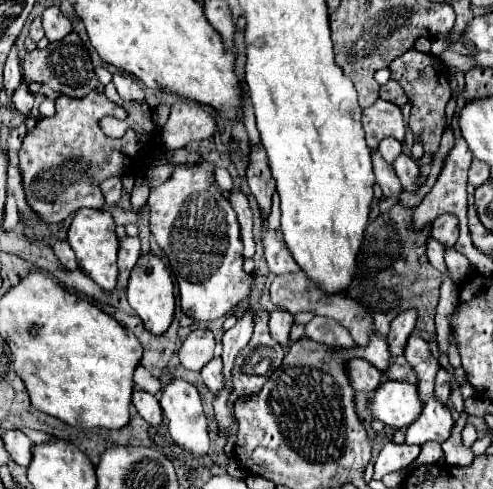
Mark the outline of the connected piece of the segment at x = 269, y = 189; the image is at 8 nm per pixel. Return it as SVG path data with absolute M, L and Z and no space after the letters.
M263 145L251 147L251 163L247 167L247 183L253 193L253 197L259 203L261 217L267 217L271 213L271 197L275 193L275 179L271 175L267 153Z

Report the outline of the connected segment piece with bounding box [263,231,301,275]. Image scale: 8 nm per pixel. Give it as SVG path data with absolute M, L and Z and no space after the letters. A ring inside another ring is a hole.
M263 231L263 247L265 247L265 259L269 263L269 271L281 275L289 271L301 271L297 269L297 263L289 255L289 249L285 247L283 241L277 239L275 231Z

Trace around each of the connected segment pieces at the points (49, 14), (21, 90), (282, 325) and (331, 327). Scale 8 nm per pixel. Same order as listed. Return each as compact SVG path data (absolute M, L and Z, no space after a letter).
M47 7L43 11L43 29L49 41L57 41L71 33L71 21L59 11L59 7Z
M19 85L11 97L11 109L15 109L21 115L29 115L33 103L35 103L35 97L29 93L29 89L25 85Z
M275 309L269 315L269 329L275 341L279 341L283 347L287 347L289 341L289 329L293 325L293 315L283 309Z
M313 317L307 323L307 337L311 337L317 343L327 345L329 349L353 349L355 347L355 341L351 339L349 331L329 317Z

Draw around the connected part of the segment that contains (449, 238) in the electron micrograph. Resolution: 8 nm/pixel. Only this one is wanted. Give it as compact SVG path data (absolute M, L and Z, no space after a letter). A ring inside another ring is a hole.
M451 213L439 215L439 217L433 221L433 231L431 231L431 235L433 235L439 243L443 243L443 245L447 245L447 247L453 247L455 241L457 241L457 237L459 237L459 221L457 221L457 217L451 215Z

